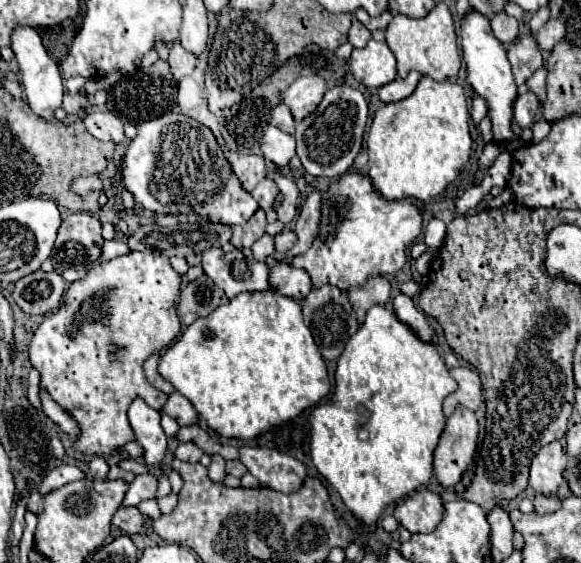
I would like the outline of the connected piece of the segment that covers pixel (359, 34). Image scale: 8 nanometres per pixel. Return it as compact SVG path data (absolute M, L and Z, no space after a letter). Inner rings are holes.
M354 18L354 20L352 20L352 26L350 26L350 32L348 32L348 42L350 42L354 48L364 48L370 38L372 38L372 32L370 32L362 22L358 22L358 20Z

